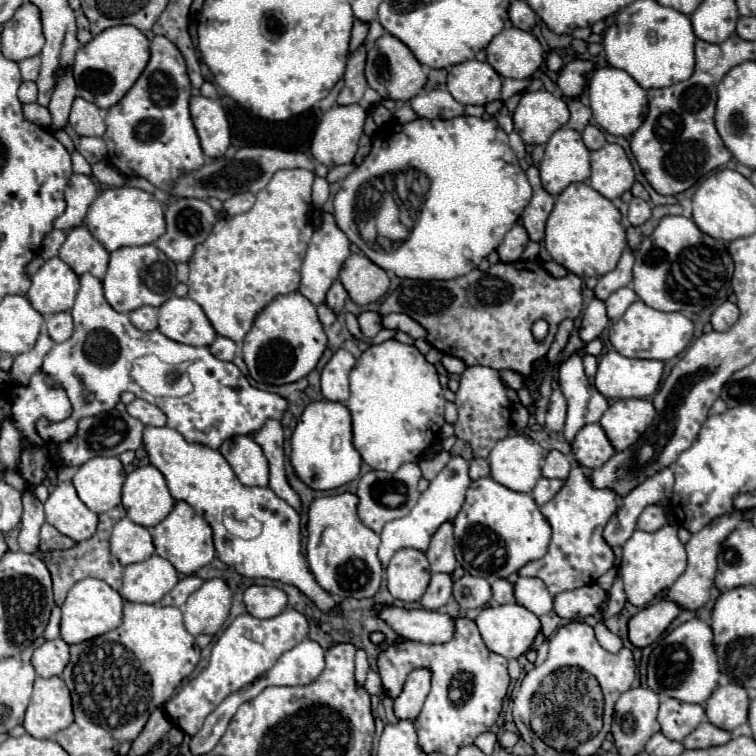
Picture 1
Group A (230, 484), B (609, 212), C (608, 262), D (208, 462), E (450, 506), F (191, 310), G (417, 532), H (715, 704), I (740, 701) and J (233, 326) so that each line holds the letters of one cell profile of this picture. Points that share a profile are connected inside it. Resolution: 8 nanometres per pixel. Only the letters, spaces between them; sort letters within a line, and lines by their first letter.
A D
B C
E G
F
H I
J

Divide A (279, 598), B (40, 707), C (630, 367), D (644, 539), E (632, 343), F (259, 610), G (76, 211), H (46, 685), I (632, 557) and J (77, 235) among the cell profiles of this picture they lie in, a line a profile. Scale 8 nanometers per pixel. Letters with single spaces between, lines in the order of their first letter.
A F
B H
C
D I
E
G
J

